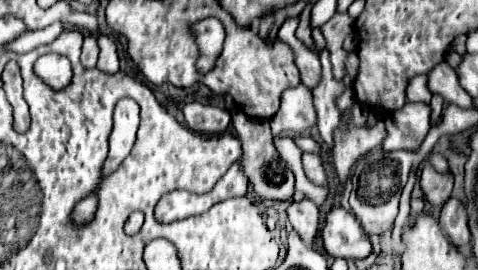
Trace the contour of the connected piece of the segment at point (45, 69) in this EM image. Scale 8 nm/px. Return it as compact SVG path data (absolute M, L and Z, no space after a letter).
M48 53L48 55L42 55L34 63L34 73L44 81L48 83L52 89L62 89L70 83L72 79L72 67L70 67L70 61L68 57L64 55L54 55L54 53Z

